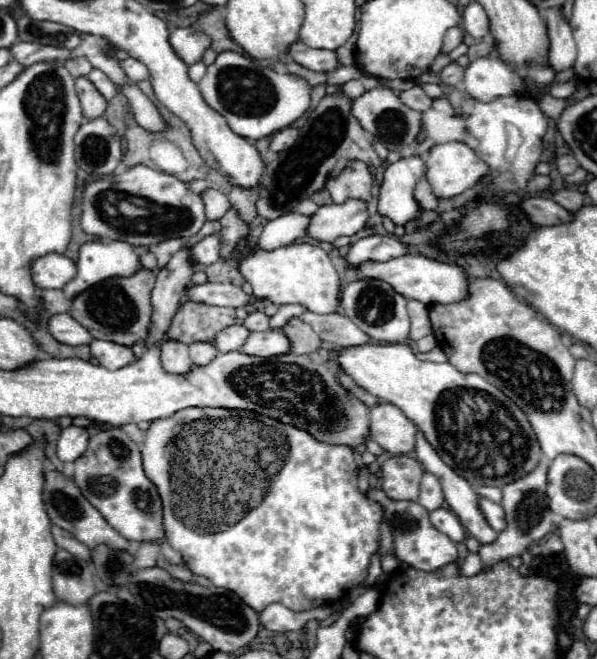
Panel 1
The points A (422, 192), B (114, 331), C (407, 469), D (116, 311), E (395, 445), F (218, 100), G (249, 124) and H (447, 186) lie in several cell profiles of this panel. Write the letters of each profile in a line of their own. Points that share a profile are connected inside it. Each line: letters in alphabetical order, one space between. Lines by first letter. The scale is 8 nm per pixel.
A
B D
C
E
F G
H

